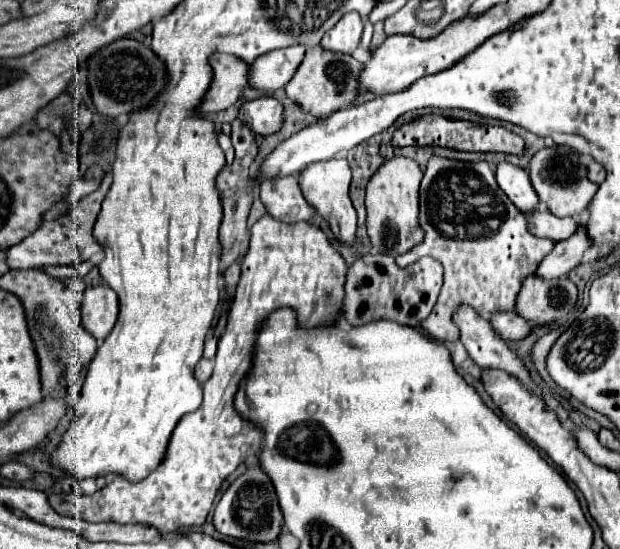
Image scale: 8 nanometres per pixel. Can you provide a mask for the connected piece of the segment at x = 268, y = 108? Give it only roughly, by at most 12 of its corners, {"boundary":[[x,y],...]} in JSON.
{"boundary":[[258,97],[240,107],[238,119],[252,133],[270,135],[282,125],[282,105]]}

